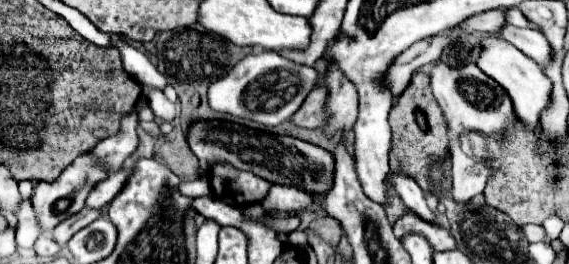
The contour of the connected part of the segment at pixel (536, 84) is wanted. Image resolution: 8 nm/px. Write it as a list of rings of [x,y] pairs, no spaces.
[[[497,36],[483,38],[483,52],[477,60],[477,66],[487,76],[495,78],[495,82],[499,82],[507,90],[507,94],[511,94],[511,100],[515,102],[515,112],[519,114],[519,120],[527,128],[533,128],[533,130],[539,128],[541,114],[551,102],[551,80],[541,70],[541,66],[537,62],[533,62],[531,58],[527,58],[521,50],[517,50],[515,46],[511,46],[509,42],[501,40]]]

